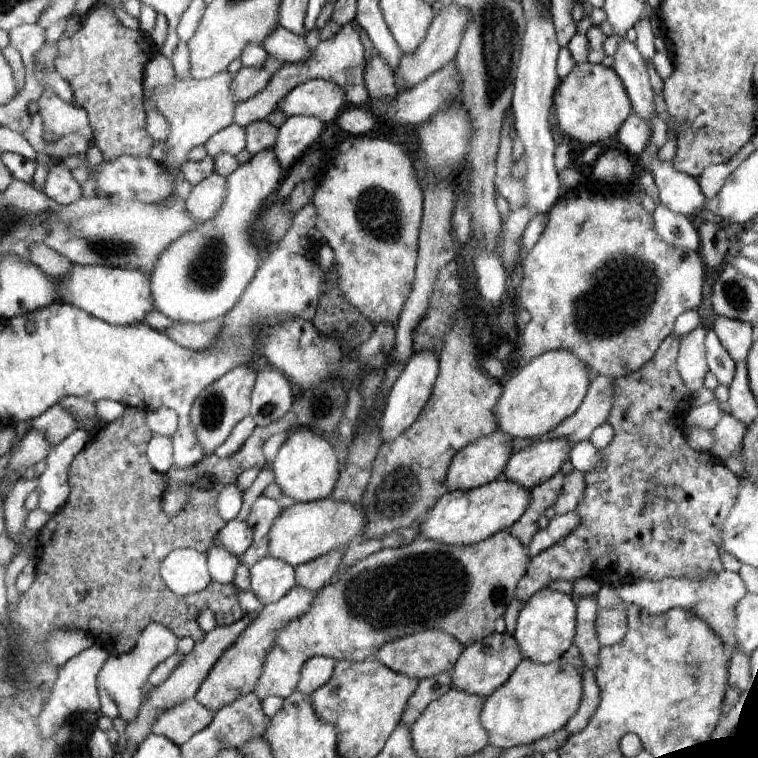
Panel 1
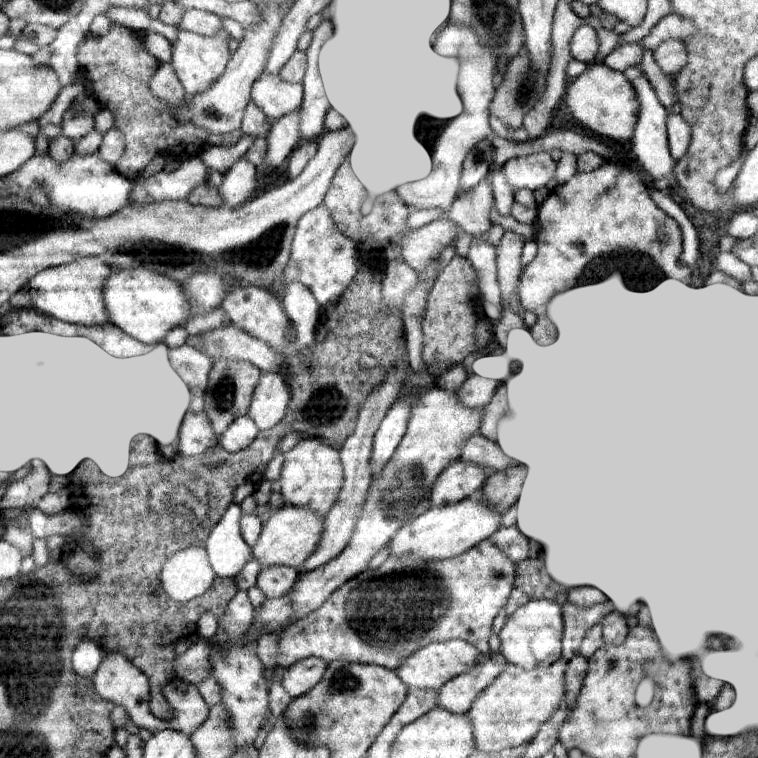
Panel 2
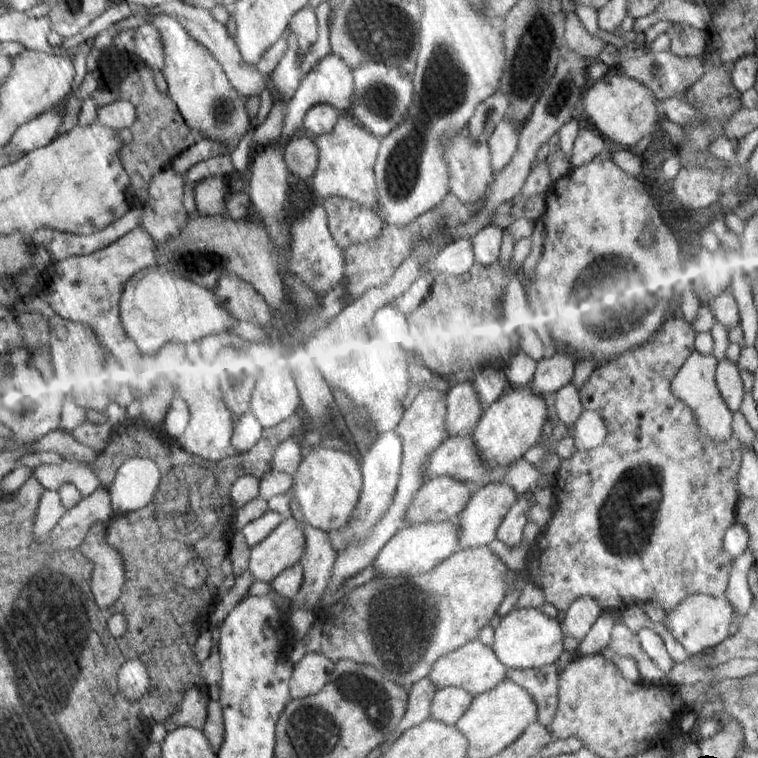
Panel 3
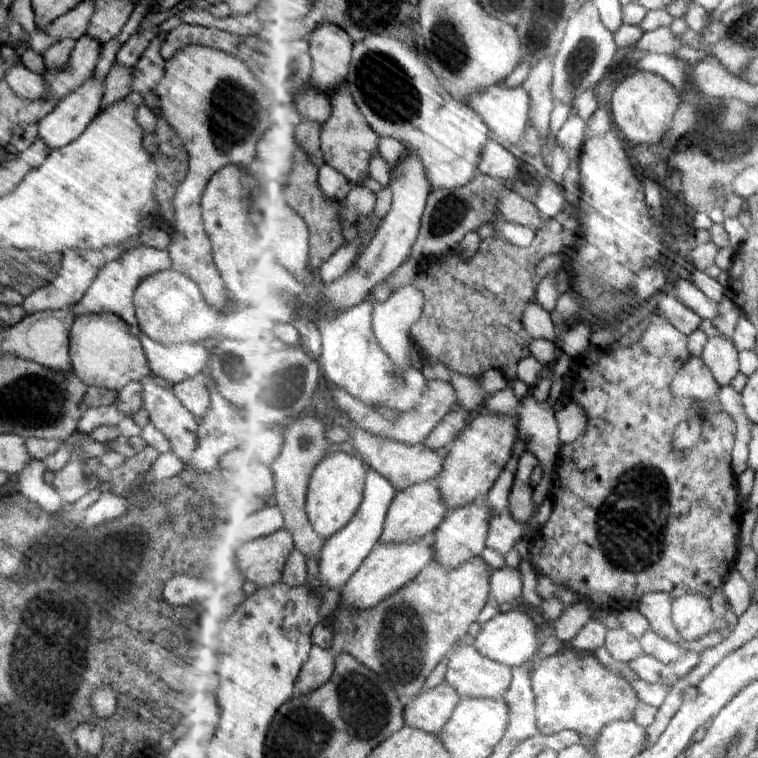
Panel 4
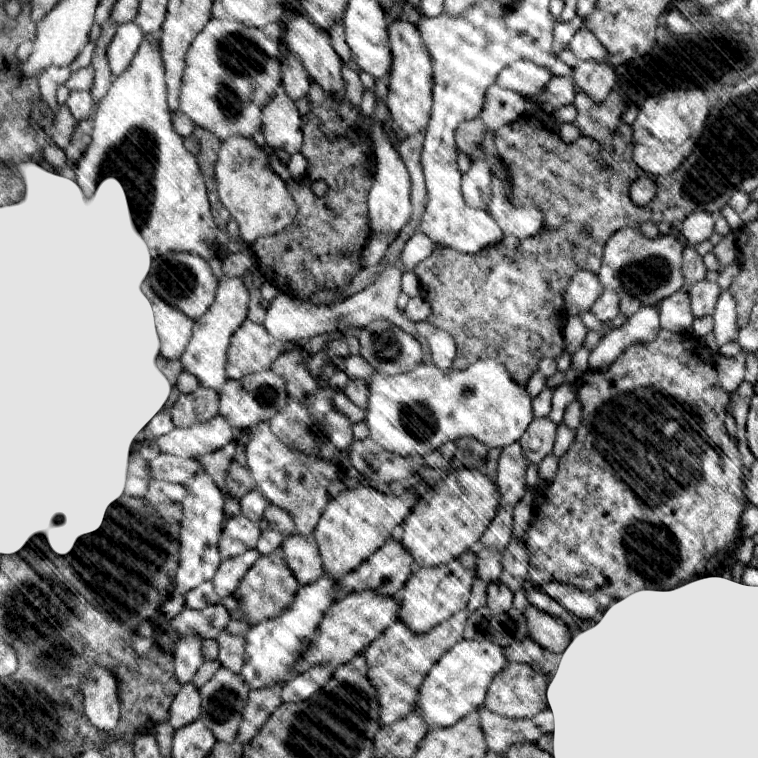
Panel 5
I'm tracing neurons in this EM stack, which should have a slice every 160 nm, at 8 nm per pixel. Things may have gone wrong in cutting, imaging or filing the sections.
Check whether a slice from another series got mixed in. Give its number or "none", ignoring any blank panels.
none

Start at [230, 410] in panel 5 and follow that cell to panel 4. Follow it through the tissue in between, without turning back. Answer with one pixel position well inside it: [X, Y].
[282, 387]

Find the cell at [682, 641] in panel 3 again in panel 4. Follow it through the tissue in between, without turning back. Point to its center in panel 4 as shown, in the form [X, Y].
[692, 615]

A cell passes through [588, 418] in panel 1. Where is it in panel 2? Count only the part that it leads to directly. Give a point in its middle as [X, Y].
[477, 451]

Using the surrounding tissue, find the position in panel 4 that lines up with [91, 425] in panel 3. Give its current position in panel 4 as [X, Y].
[84, 434]

